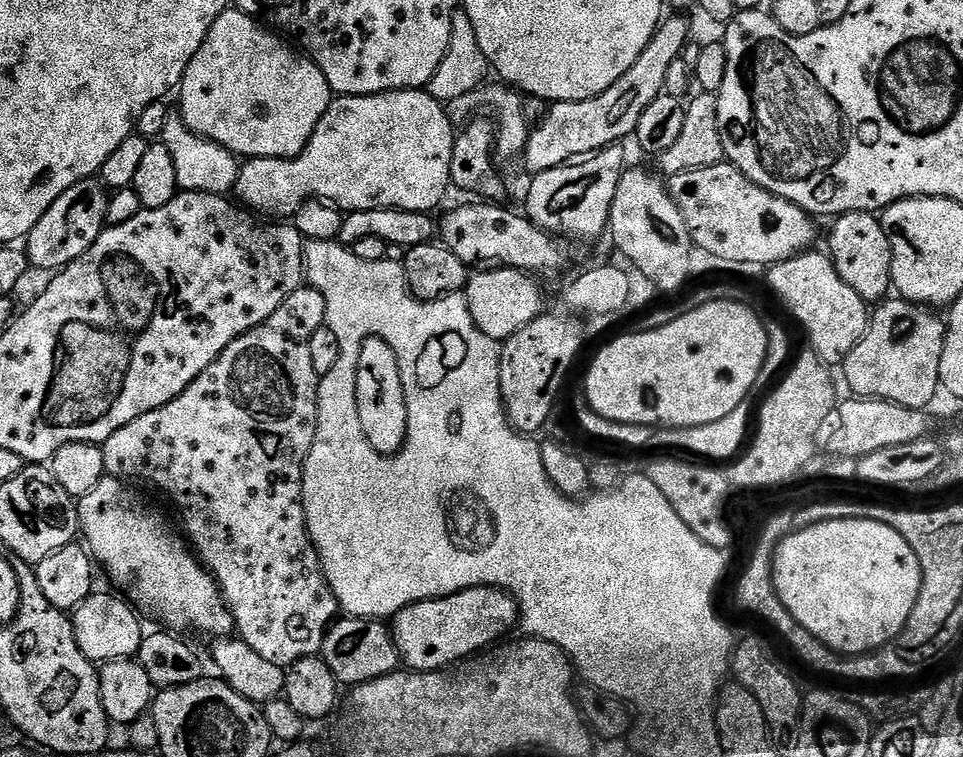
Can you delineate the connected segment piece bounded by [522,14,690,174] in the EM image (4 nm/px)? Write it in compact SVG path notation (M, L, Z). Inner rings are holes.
M672 14L661 19L654 38L638 54L638 62L602 94L578 102L556 102L545 111L539 121L540 128L533 127L528 133L528 145L524 147L522 163L528 174L545 172L573 163L577 158L587 158L603 148L619 145L635 133L638 118L642 118L646 106L654 98L665 95L666 73L676 60L681 59L685 46L690 42L687 15Z

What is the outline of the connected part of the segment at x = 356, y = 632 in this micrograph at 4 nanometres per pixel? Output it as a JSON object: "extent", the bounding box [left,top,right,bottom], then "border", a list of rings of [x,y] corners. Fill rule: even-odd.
{"extent":[322,618,402,686],"border":[[[355,618],[337,619],[329,627],[328,633],[324,635],[322,659],[326,666],[330,666],[336,683],[341,686],[355,686],[377,680],[397,671],[402,664],[387,623]]]}

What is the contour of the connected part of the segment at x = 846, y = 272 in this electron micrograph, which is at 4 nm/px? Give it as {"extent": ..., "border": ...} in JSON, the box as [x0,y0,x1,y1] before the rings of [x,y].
{"extent":[827,212,893,302],"border":[[[847,212],[835,217],[831,224],[827,251],[840,277],[866,302],[883,301],[893,291],[892,243],[881,217],[874,212]]]}

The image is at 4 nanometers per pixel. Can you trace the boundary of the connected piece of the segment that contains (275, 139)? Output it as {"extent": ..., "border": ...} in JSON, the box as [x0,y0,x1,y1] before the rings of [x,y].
{"extent":[178,6,334,160],"border":[[[230,6],[225,12],[218,14],[214,26],[210,26],[210,34],[206,34],[206,42],[202,42],[198,54],[194,54],[190,66],[186,66],[186,74],[180,79],[178,89],[180,109],[178,109],[178,115],[188,124],[188,129],[196,133],[197,136],[203,136],[205,140],[212,140],[216,144],[221,144],[227,152],[232,153],[237,158],[282,158],[283,160],[289,160],[298,154],[302,154],[302,150],[310,142],[322,114],[326,114],[326,110],[332,105],[334,93],[318,65],[313,60],[309,60],[307,55],[297,51],[291,43],[288,43],[288,45],[283,44],[283,42],[288,43],[281,39],[275,31],[265,27],[257,17],[248,16],[235,6]]]}

